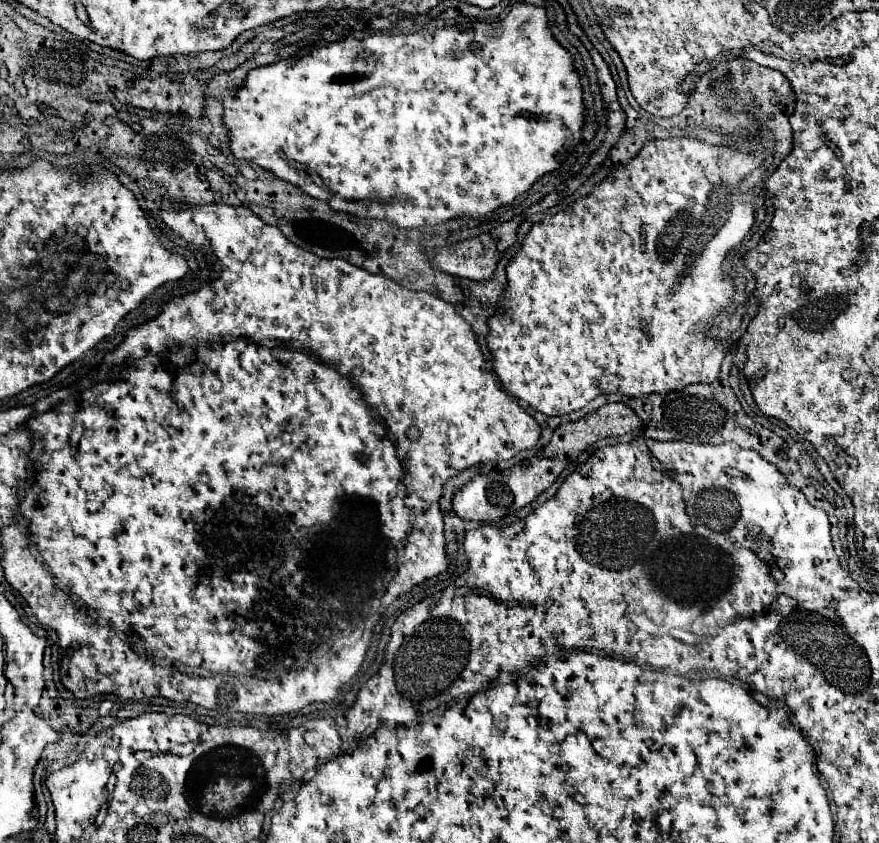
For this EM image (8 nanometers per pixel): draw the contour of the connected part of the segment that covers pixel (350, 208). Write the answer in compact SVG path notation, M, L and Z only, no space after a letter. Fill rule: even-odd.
M516 4L510 14L498 24L474 24L472 30L452 28L424 28L416 34L398 34L384 36L376 34L364 40L348 38L337 42L318 41L309 49L303 48L288 60L280 60L270 66L260 66L250 70L244 86L224 92L224 124L230 132L230 150L238 160L250 160L258 166L274 172L280 180L292 182L302 188L312 198L326 200L332 208L366 218L384 218L394 222L400 228L416 228L424 224L438 224L456 214L484 216L490 210L510 204L514 198L524 194L540 176L558 169L573 152L581 140L584 124L584 106L582 106L582 86L580 78L574 72L572 56L564 50L548 30L548 18L544 8ZM284 152L286 160L306 166L310 172L316 172L322 182L318 182L308 170L296 168L278 156Z

